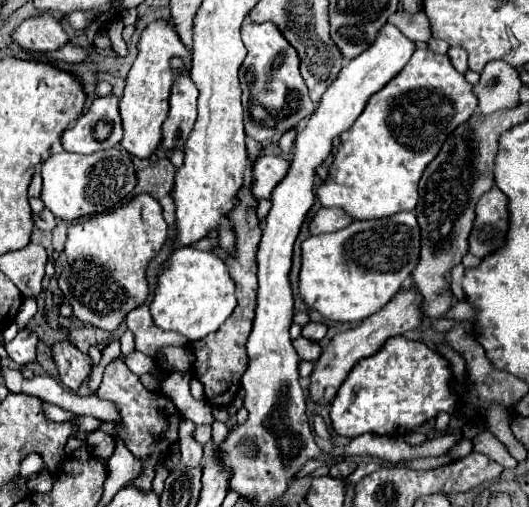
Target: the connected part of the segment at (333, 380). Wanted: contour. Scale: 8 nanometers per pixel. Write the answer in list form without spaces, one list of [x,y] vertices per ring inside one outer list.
[[[411,287],[399,295],[395,295],[381,311],[377,311],[375,315],[367,317],[365,321],[361,321],[361,325],[357,325],[355,329],[349,329],[345,333],[339,333],[331,339],[331,343],[327,345],[327,349],[321,353],[321,357],[317,359],[315,363],[315,369],[311,373],[311,383],[309,383],[309,397],[311,401],[319,403],[319,405],[325,405],[325,403],[331,403],[331,399],[335,397],[339,385],[345,381],[347,373],[351,371],[351,367],[363,359],[363,357],[371,357],[379,351],[379,347],[389,339],[389,337],[395,337],[395,335],[403,335],[405,331],[411,331],[417,327],[417,323],[421,321],[423,313],[419,309],[419,293]]]

